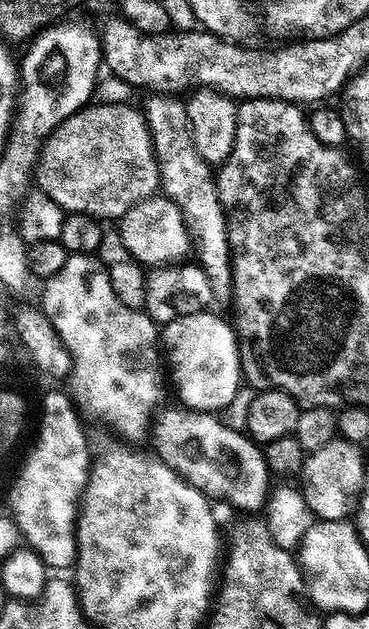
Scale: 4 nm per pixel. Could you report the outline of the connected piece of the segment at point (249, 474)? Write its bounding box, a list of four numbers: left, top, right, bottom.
[150,406,270,513]

